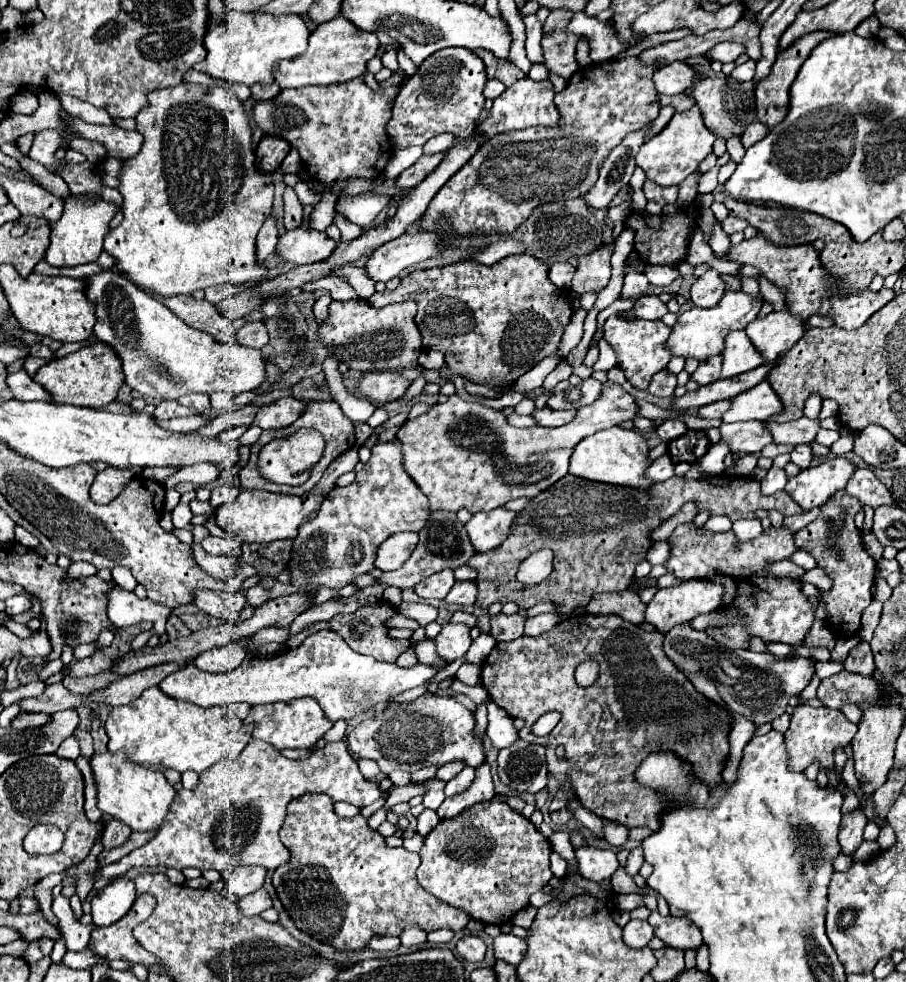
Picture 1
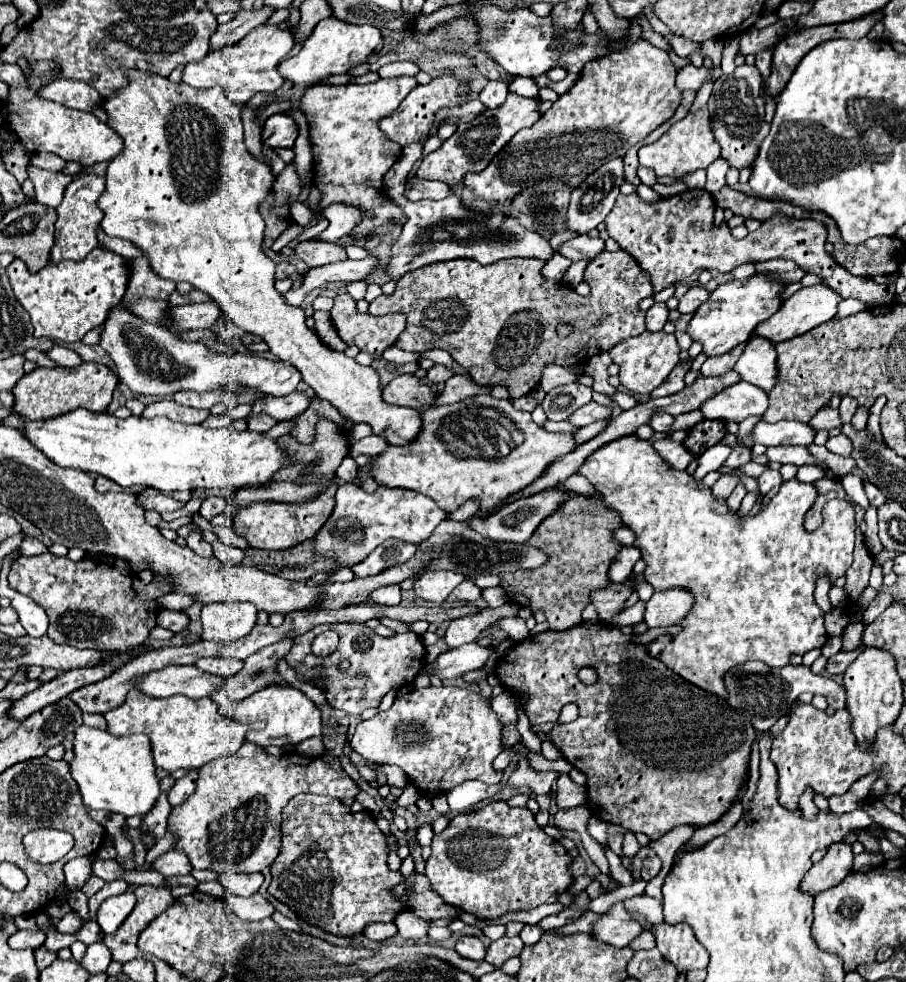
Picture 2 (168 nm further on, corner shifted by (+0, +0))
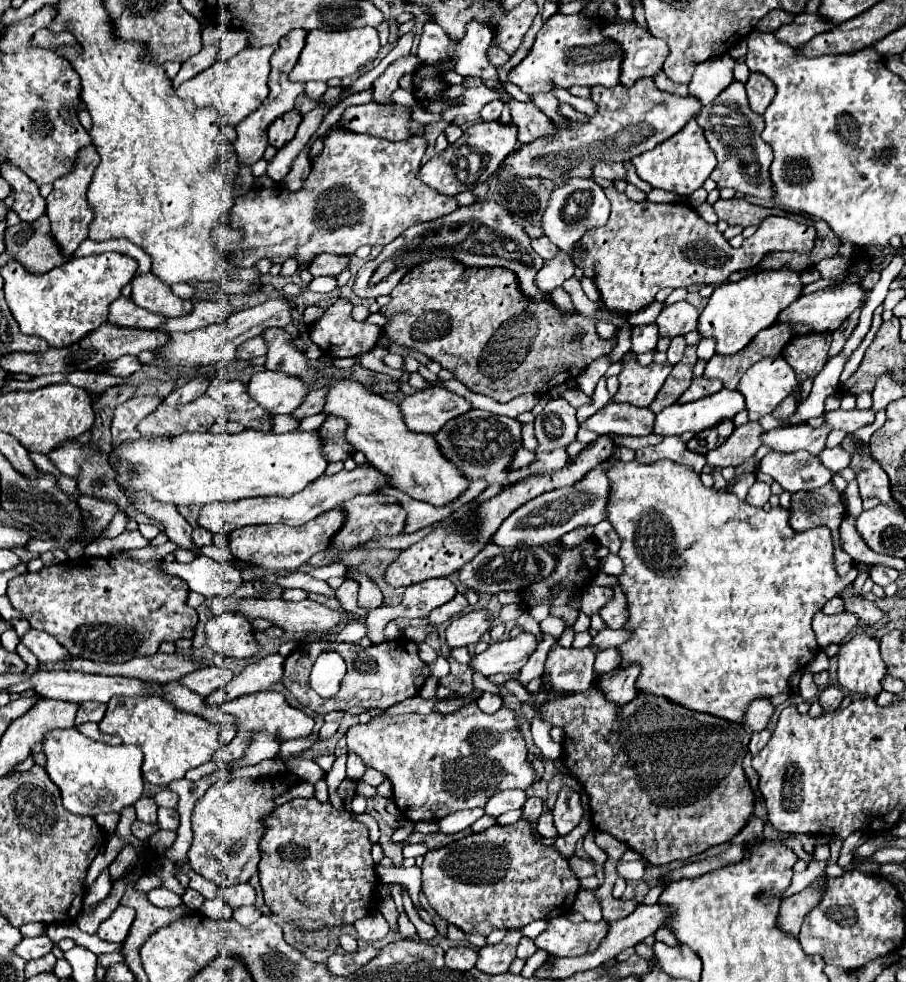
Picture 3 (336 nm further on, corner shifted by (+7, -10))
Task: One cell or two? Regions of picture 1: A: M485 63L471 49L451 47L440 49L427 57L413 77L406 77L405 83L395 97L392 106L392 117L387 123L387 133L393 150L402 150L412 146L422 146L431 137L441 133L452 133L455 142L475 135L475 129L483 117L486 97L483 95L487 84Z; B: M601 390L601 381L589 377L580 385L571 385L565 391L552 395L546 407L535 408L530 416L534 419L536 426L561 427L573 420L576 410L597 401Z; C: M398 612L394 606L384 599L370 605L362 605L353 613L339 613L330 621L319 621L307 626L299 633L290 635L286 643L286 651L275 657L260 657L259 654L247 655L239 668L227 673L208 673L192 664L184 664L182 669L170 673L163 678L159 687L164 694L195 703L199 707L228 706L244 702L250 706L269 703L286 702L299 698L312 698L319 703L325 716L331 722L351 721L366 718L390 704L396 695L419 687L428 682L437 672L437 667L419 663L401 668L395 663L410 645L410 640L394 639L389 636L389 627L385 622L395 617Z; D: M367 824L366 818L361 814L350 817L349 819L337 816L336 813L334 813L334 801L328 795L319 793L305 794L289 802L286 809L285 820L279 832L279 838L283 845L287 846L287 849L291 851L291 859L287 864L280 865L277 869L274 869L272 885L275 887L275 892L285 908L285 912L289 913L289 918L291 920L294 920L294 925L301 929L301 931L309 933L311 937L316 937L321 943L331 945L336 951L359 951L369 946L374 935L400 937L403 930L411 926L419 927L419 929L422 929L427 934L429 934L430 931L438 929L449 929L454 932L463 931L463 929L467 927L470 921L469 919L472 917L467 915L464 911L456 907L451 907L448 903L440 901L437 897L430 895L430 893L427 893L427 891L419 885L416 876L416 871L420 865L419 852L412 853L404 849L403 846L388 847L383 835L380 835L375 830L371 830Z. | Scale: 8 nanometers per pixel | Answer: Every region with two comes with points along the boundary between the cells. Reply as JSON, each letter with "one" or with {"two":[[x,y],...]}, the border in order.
{"A":"one","B":{"two":[[546,407],[561,409],[575,410]]},"C":{"two":[[286,648],[297,646],[316,630],[328,628],[334,630],[357,652],[394,663]]},"D":"one"}

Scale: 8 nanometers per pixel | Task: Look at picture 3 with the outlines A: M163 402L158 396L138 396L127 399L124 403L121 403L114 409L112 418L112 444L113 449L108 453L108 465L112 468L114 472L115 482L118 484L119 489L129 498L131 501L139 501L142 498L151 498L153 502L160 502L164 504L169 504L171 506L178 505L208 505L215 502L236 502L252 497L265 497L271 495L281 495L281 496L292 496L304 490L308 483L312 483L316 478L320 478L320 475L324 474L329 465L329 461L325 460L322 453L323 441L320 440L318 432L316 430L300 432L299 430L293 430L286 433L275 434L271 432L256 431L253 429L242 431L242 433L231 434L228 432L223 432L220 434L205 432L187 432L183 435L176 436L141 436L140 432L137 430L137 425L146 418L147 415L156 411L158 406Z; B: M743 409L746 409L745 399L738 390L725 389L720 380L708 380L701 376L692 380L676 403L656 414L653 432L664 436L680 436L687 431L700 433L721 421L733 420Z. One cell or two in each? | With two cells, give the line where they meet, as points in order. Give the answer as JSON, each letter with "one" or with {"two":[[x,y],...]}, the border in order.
{"A":{"two":[[141,436],[123,440],[113,446]]},"B":{"two":[[723,388],[696,400],[683,403],[676,402]]}}

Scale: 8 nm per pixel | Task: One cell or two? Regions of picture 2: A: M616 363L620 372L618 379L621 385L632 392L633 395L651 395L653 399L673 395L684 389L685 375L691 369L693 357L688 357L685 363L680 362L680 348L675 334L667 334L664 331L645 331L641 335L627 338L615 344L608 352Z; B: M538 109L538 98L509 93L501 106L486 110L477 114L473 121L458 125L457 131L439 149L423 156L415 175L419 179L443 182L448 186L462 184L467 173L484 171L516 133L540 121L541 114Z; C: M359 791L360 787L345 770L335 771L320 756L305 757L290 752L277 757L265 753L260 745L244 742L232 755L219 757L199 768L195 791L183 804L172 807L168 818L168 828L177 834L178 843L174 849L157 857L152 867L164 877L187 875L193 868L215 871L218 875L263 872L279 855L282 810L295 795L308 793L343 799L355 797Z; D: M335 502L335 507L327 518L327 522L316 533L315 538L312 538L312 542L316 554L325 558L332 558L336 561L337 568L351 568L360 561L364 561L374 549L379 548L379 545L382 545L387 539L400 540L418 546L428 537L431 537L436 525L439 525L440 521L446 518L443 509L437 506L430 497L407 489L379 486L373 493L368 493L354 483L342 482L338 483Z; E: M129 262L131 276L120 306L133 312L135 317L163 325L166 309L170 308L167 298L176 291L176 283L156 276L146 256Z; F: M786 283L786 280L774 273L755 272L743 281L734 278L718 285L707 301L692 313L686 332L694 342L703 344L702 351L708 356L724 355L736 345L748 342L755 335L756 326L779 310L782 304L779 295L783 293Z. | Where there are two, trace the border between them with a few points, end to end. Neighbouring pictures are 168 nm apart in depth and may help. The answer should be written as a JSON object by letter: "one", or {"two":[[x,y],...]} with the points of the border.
{"A":{"two":[[680,362],[670,371],[665,380],[649,393]]},"B":"one","C":{"two":[[173,849],[182,851],[194,867]]},"D":"one","E":"one","F":"one"}

